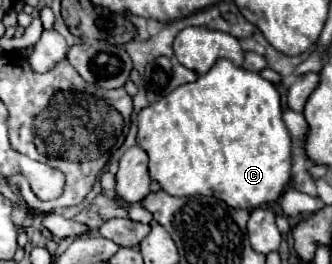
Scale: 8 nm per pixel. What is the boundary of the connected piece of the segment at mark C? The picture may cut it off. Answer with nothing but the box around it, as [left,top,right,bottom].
[138,60,290,210]

